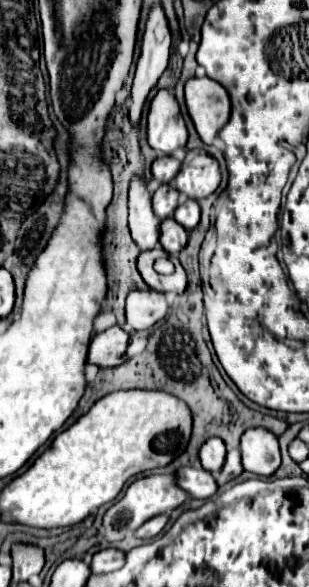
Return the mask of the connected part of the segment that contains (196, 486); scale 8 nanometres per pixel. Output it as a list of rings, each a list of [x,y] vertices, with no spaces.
[[[180,466],[176,470],[176,484],[192,498],[200,500],[214,496],[214,492],[218,490],[218,484],[214,482],[212,474],[204,468],[194,468],[194,466]]]

